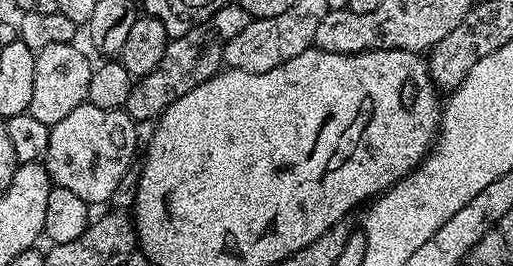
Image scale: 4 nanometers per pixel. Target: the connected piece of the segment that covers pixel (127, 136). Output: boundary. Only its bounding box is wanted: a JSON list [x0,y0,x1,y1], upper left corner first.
[43,103,138,207]

